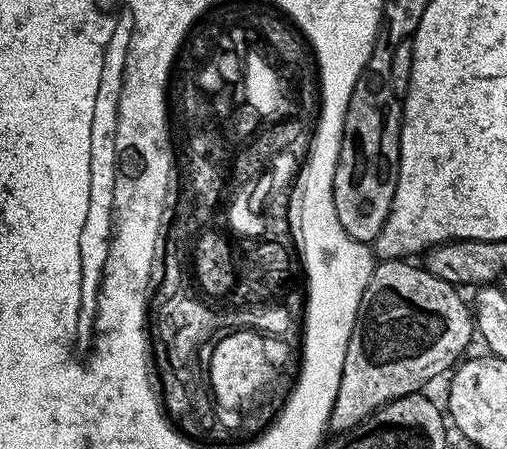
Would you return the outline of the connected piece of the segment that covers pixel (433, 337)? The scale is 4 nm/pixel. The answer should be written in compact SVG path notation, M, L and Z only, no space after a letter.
M408 260L381 261L377 265L377 270L363 283L364 291L360 297L360 311L356 317L356 323L354 324L352 335L346 348L346 360L342 364L342 380L338 384L338 396L334 396L334 406L328 417L329 431L343 432L354 426L359 426L365 418L375 414L381 406L387 406L395 398L401 398L407 394L423 391L425 389L423 386L427 382L434 381L439 374L445 373L444 375L447 375L465 357L464 349L471 344L472 338L474 342L474 314L470 309L469 303L467 306L460 299L461 291L449 284L446 280L438 280L438 276L434 276L430 271L424 269L423 265L416 264L416 266L411 266L410 263L404 261Z

